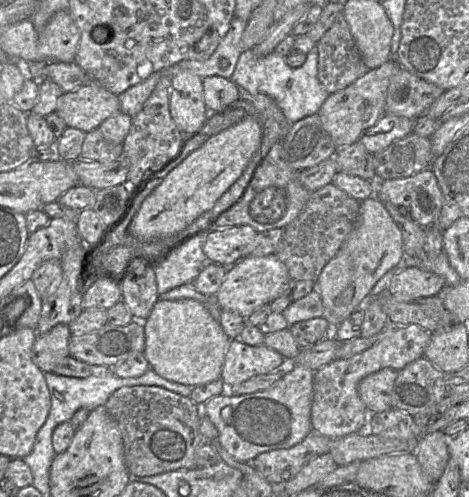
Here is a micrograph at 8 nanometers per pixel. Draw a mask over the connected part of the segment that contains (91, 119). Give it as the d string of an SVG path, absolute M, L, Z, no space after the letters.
M95 81L64 93L56 111L67 127L85 133L97 129L106 119L121 110L118 96Z

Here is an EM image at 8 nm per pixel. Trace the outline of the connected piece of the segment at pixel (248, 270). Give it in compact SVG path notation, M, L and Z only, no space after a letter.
M276 254L260 257L248 255L228 267L225 279L215 296L222 309L231 310L247 319L258 307L270 304L281 295L290 281L287 267Z

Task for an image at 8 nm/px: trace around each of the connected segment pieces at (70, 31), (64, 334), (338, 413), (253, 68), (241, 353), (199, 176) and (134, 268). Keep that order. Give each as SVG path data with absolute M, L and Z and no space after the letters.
M56 12L40 30L26 19L11 26L1 37L3 51L19 63L73 62L81 40L81 33L71 13Z
M59 323L50 331L38 334L31 352L31 358L43 373L52 372L54 367L69 356L71 332L66 324Z
M415 324L390 326L370 348L350 358L335 359L315 371L311 407L312 429L330 438L364 434L370 424L371 410L359 395L358 386L361 380L383 368L400 370L408 363L423 357L431 334Z
M316 46L308 53L305 63L292 68L286 63L286 58L276 51L259 57L253 49L242 52L231 80L246 92L256 95L265 94L271 97L282 110L290 123L295 123L319 111L329 96L328 91L318 78L318 48Z
M239 338L231 339L221 379L227 387L232 387L256 375L276 371L285 361L282 354L264 344L251 346Z
M251 116L209 137L174 168L163 182L143 201L131 221L131 232L146 241L184 230L201 214L210 210L242 175L249 161L260 149L262 128Z
M134 258L121 282L122 300L133 318L145 321L159 300L153 261Z

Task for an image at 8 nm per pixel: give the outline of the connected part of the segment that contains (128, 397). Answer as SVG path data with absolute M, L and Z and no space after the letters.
M124 386L111 394L104 407L121 431L129 473L145 477L198 467L196 450L205 441L199 431L197 404L190 397L158 386Z

